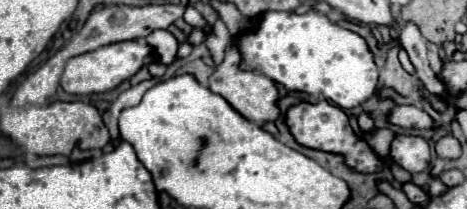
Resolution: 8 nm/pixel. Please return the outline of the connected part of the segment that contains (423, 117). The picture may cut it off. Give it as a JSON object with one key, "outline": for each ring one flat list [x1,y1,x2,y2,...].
{"outline":[[401,105,401,107,393,107,387,113,389,123,405,127,405,129,431,129,433,127,433,119,419,107,413,105]]}

